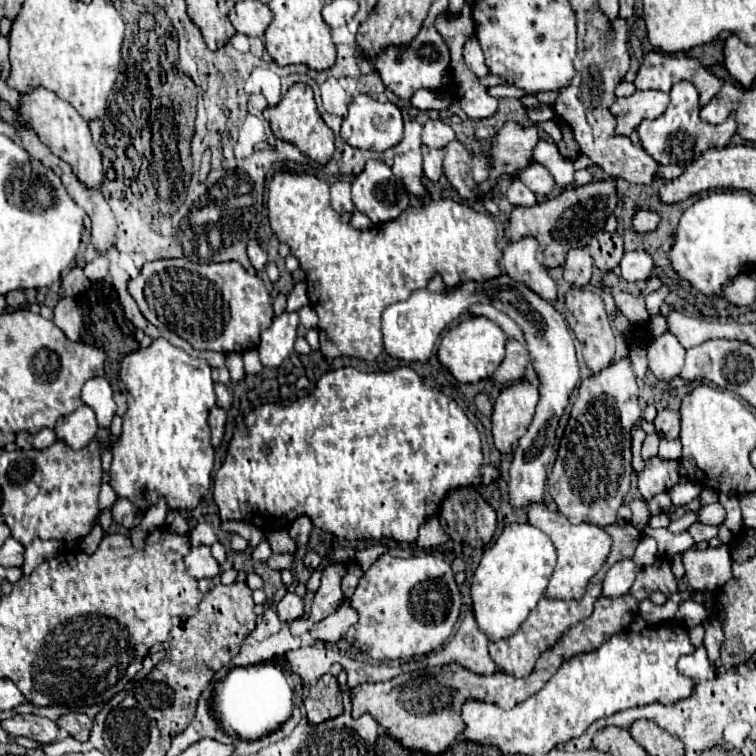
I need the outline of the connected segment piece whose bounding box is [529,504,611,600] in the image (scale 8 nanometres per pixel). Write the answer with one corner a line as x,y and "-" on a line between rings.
529,504
529,524
543,530
557,548
557,566
547,586
549,598
559,600
579,600
585,594
587,582
601,570
605,564
609,552
611,552
611,536
605,532
605,528
599,528
595,524
571,524
563,514
549,510
545,504

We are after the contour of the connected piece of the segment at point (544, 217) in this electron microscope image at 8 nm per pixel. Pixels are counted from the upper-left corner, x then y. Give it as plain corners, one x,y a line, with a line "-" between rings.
599,180
599,182
589,182
585,186
569,186
559,196
547,202
541,202
535,206
517,206
511,212
511,222
505,234
509,240
535,236
541,242
539,252
537,252
539,262
545,268
561,266
565,262
569,248
587,246
593,234
605,228
605,220
609,218
609,212
613,214
615,206
617,206
615,180

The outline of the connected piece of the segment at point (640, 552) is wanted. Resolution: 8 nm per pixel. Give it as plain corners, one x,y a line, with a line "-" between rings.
643,536
635,550
633,562
643,568
643,566
649,566
651,562
655,562
655,558
657,558
657,542
651,536

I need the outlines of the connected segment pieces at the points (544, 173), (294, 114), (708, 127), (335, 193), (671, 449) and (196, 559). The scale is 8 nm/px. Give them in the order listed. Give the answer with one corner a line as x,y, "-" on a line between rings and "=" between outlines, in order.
531,162
521,174
519,174
519,180
535,194
541,194
541,196
547,196
553,188
555,188
555,180
551,176
551,172
539,164
539,162
=
293,84
287,94
283,96
283,100
277,106
271,106
263,112
263,116
269,120
273,134
279,140
287,140
291,144
295,144
301,152
305,152
309,158
313,158
319,164
327,164
327,160
333,156
335,152
335,136
333,130
323,122
315,98
313,98
313,88
309,84
=
687,80
677,82
669,94
671,94
669,108
655,120
643,120
641,126
637,128
639,138
641,138
641,146
647,150
649,156
653,156
659,164
687,166
687,164
691,164
693,158
699,158
701,152
705,152
707,148
723,148
729,144
731,136
737,132
735,114
731,114
723,124
717,124
717,126
701,120
699,92
=
337,180
331,186
331,206
337,212
353,212
355,206
351,202
351,182
=
663,438
661,444
659,444
659,454
657,456
661,460
679,460
681,458
681,442
=
197,546
189,552
189,556
185,556
185,568
187,572
201,580
201,578
215,578
219,574
219,564
217,560
211,556
211,550
209,546

